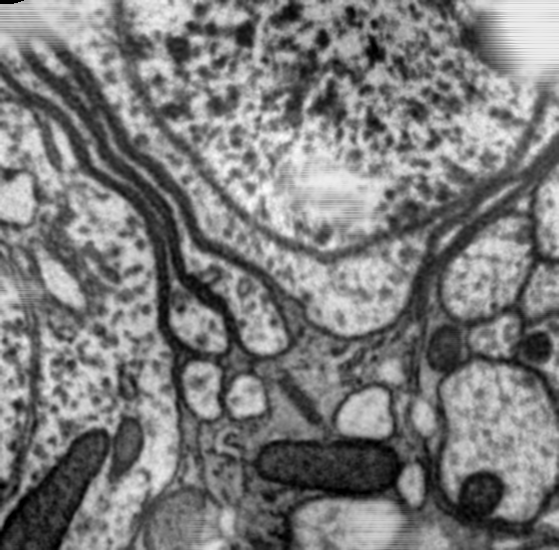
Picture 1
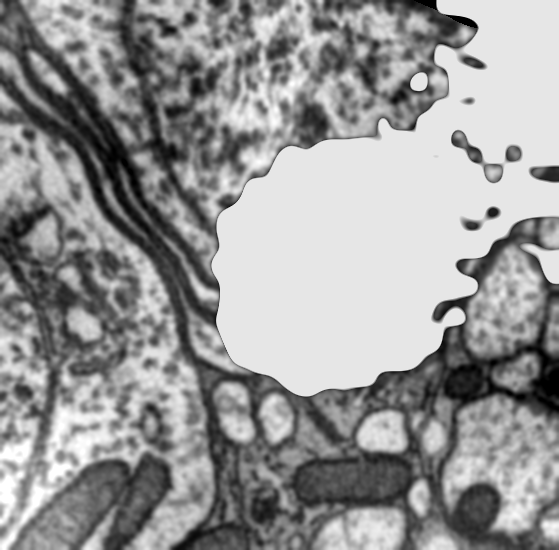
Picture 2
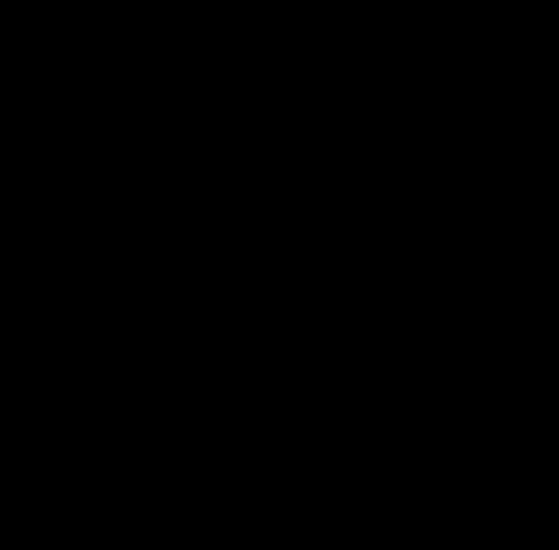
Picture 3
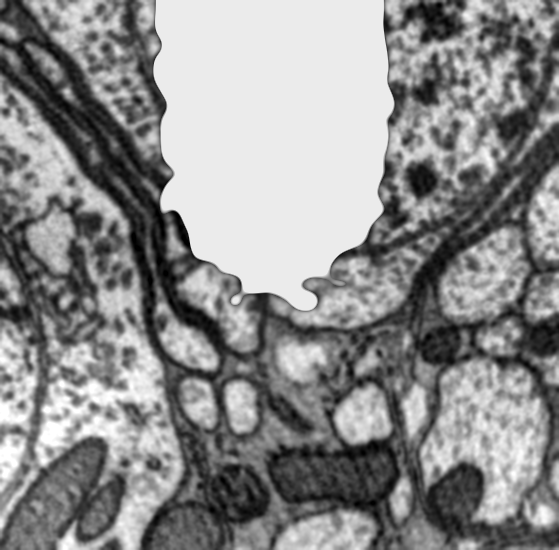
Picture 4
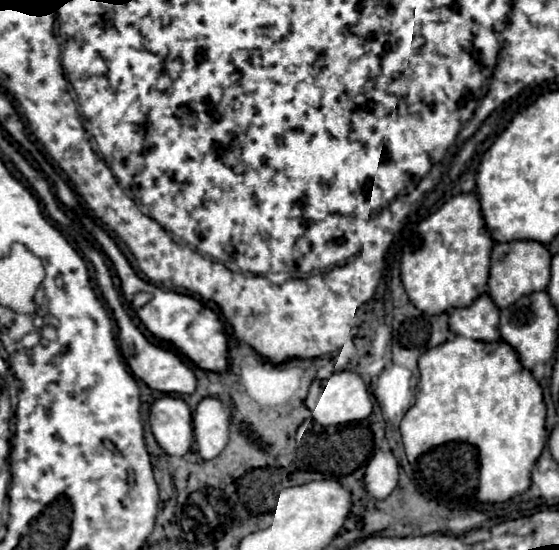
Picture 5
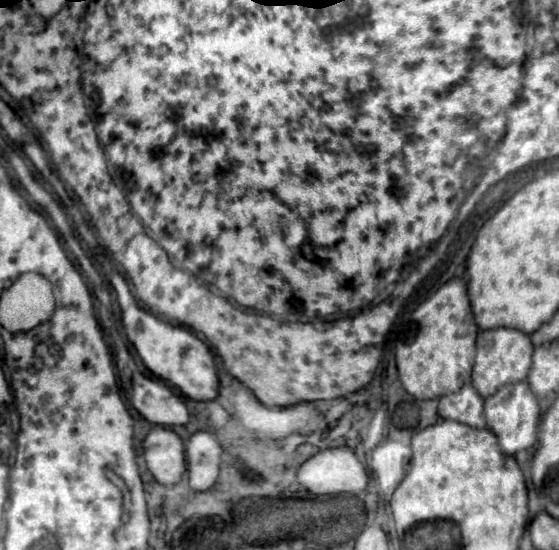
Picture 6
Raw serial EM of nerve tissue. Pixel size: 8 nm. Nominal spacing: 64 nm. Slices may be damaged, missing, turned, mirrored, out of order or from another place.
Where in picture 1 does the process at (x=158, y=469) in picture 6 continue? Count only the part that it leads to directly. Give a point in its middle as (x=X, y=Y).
(x=202, y=381)

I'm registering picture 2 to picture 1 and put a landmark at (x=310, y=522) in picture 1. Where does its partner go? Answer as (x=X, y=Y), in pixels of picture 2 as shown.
(x=342, y=534)

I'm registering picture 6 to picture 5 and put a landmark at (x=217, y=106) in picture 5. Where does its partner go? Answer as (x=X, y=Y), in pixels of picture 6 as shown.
(x=225, y=134)

